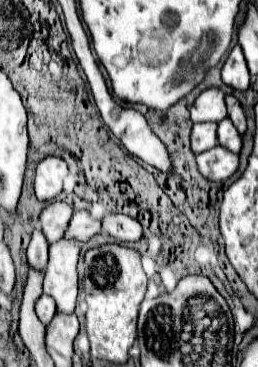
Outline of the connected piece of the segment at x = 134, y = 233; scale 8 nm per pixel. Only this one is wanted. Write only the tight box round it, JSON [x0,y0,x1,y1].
[103,215,143,243]

